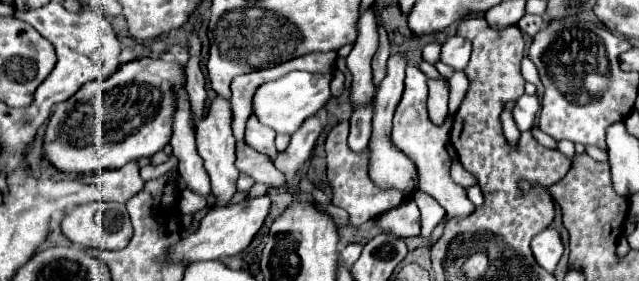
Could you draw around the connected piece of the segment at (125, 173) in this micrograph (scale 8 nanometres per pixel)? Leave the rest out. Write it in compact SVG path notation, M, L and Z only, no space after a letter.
M131 161L121 169L101 171L99 179L101 179L101 199L103 201L127 203L143 187L137 161Z

